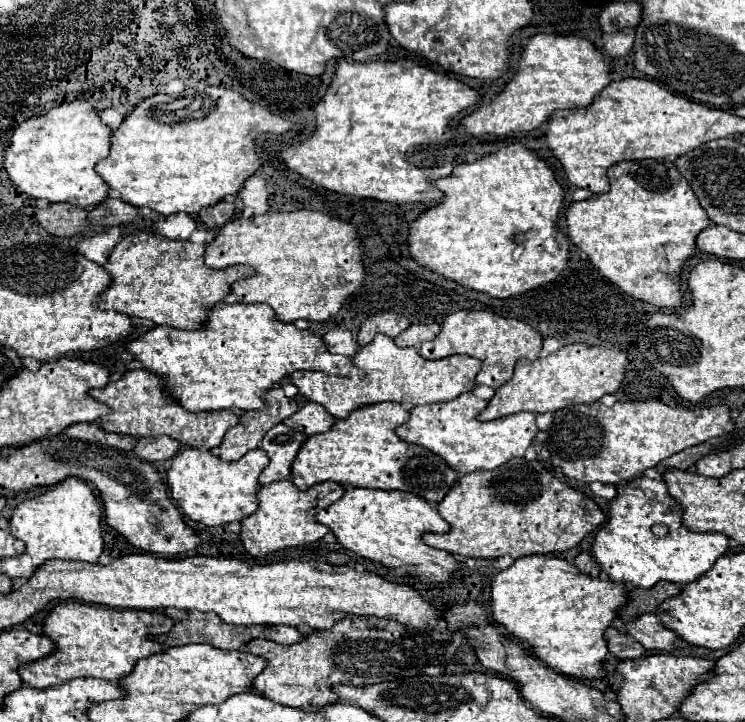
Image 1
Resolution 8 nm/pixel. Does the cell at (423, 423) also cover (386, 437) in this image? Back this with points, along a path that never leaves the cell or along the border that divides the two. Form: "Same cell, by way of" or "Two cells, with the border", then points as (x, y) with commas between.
Two cells, with the border (410, 408), (410, 419), (396, 430), (400, 438), (405, 439), (410, 444), (424, 446), (424, 448), (428, 448), (434, 454), (440, 455), (460, 476)

